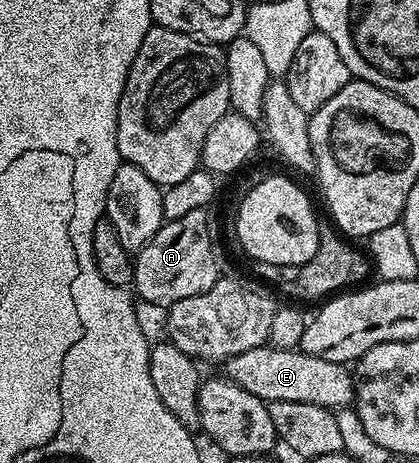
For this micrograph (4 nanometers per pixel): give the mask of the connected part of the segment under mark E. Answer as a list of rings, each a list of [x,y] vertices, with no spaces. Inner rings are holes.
[[[266,344],[225,359],[223,367],[224,377],[239,384],[239,388],[247,388],[251,396],[259,396],[266,404],[279,400],[299,400],[303,404],[319,404],[337,412],[340,406],[348,402],[350,405],[355,398],[354,375],[350,371],[348,374],[345,371],[348,369],[342,363],[304,354],[299,348],[280,350]]]

